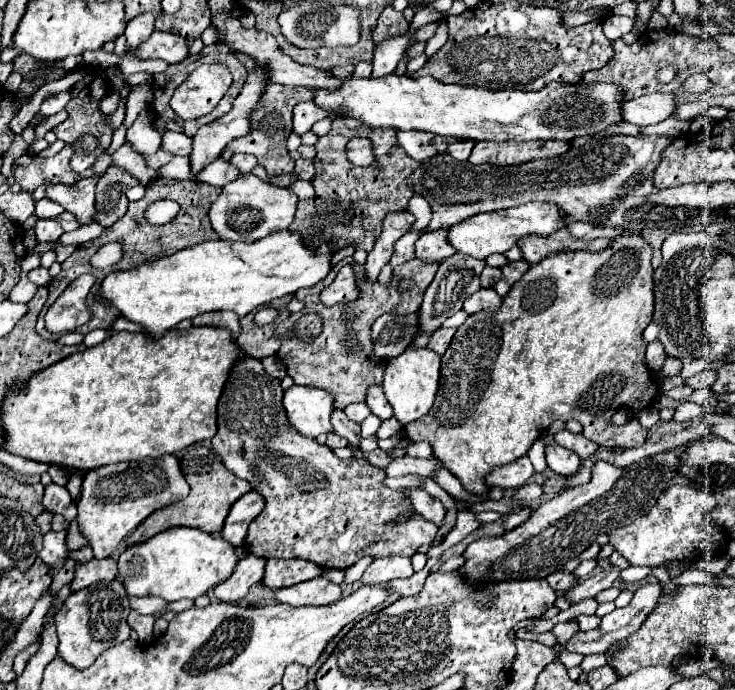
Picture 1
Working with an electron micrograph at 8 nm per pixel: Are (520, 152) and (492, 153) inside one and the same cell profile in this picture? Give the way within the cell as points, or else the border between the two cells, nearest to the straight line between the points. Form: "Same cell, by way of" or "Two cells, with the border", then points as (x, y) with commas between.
Same cell, by way of (499, 148)

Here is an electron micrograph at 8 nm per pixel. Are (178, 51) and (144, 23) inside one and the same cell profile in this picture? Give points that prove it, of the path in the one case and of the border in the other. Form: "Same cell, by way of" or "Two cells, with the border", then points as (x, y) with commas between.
Two cells, with the border (133, 54), (135, 51), (138, 51), (138, 48), (141, 47), (141, 45), (152, 35), (152, 32), (154, 32), (155, 29)

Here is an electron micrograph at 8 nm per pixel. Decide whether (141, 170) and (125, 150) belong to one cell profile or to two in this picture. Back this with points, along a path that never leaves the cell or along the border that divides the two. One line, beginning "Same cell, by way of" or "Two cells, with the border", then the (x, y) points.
Same cell, by way of (131, 163)

